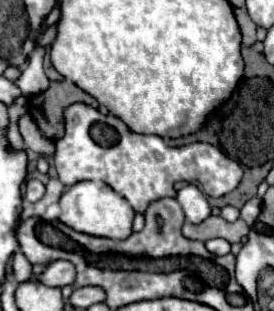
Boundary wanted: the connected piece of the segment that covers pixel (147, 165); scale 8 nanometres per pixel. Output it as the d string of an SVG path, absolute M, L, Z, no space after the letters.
M83 103L65 109L65 123L65 135L55 143L55 167L61 183L71 187L85 179L99 179L123 195L141 215L149 203L163 197L175 197L173 185L177 181L197 183L205 195L221 197L231 193L243 177L241 165L227 157L219 147L209 143L167 147L161 137L133 133L115 115L103 115Z

